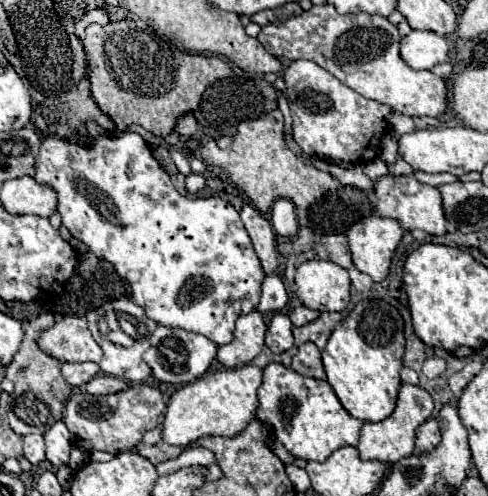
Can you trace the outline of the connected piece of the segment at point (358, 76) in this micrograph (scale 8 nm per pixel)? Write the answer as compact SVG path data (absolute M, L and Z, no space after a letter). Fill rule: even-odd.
M312 6L300 16L280 24L268 24L258 34L258 42L276 58L312 60L342 84L350 86L364 98L392 106L404 116L442 116L448 104L448 86L430 70L412 70L400 56L398 28L382 16L372 14L338 14L334 6Z

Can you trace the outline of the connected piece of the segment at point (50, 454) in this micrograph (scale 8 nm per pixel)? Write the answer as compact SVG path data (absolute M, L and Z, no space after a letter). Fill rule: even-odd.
M56 422L44 434L44 440L46 440L46 458L48 458L48 462L54 464L54 466L68 464L72 442L70 442L70 432L64 426L64 422Z

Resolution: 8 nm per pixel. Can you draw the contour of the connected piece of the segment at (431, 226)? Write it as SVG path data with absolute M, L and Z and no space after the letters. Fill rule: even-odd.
M412 174L394 178L384 176L376 182L374 188L374 208L380 216L394 218L402 224L404 230L422 230L428 234L446 234L446 214L442 206L442 196L438 188L418 182Z

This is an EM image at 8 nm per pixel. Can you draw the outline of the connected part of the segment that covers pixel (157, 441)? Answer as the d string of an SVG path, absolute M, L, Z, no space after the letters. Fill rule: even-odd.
M156 428L152 432L146 432L142 442L136 446L136 450L148 458L154 466L164 462L164 460L170 460L170 458L176 458L182 448L176 448L176 446L166 446L166 442L162 442L162 428Z

